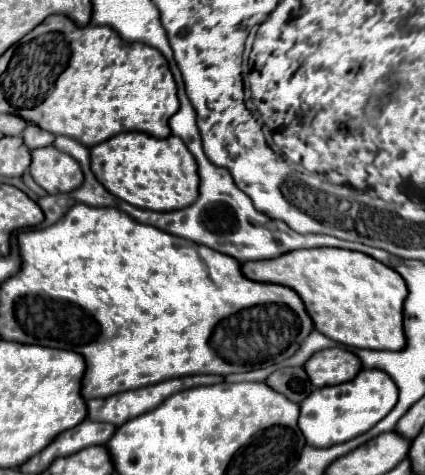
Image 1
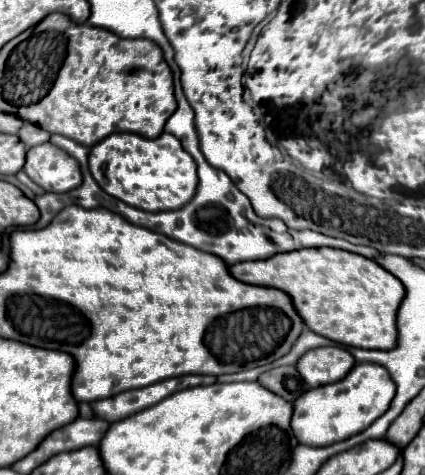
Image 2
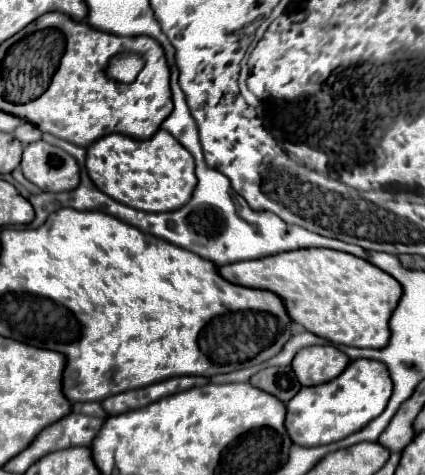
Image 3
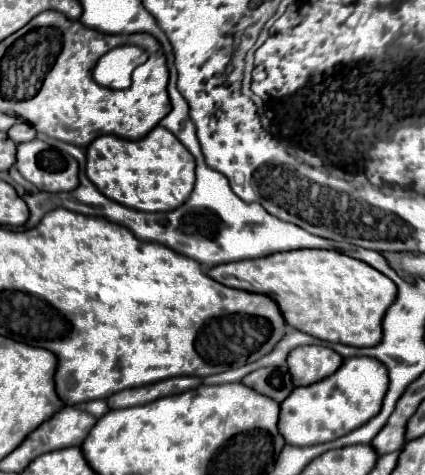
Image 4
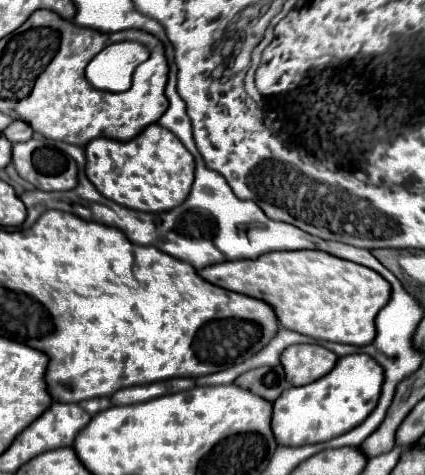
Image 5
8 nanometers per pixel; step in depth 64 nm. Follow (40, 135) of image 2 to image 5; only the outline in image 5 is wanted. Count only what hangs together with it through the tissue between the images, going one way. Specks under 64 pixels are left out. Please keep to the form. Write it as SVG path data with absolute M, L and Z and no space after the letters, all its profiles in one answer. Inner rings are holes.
M14 120L14 122L4 130L4 136L6 136L12 144L16 144L16 142L26 142L26 140L32 138L32 134L34 134L34 130L32 130L28 124L24 124L22 120Z

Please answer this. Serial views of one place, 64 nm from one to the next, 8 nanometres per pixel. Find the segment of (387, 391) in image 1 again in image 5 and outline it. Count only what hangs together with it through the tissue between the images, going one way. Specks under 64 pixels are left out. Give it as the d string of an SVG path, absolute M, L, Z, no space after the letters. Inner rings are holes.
M350 354L338 358L336 366L322 376L316 382L310 382L306 386L288 388L280 400L272 402L272 432L276 436L276 442L280 446L300 446L300 444L316 444L324 440L332 440L332 436L340 436L342 432L348 432L348 428L356 428L362 424L362 420L376 408L380 398L380 388L384 382L384 370L376 360L372 360L368 354Z

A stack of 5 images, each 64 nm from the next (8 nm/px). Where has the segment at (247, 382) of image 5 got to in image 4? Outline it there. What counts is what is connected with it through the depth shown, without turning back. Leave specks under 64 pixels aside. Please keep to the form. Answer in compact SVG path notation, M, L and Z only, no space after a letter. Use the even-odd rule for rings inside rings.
M286 366L254 370L252 374L246 374L242 378L242 384L276 402L282 402L294 390L294 384Z

